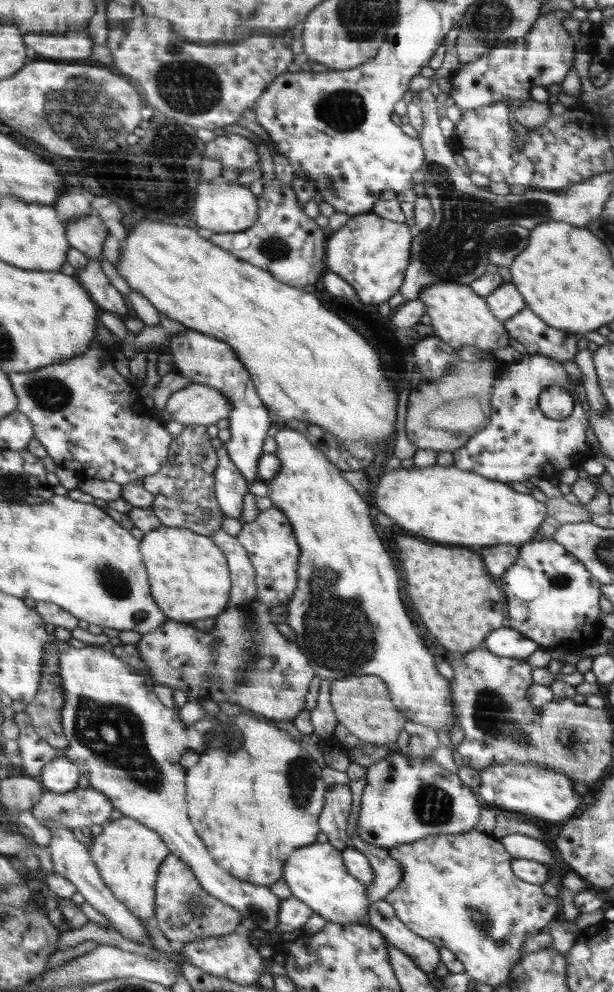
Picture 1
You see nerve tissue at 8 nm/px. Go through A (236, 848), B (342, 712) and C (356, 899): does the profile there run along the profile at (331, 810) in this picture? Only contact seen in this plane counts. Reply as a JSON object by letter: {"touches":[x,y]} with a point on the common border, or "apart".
{"A":{"touches":[320,813]},"B":"apart","C":{"touches":[333,845]}}

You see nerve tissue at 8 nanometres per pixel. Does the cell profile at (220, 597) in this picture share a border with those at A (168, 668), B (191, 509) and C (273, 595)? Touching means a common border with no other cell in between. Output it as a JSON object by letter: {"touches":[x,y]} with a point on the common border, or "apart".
{"A":{"touches":[217,544]},"B":{"touches":[186,528]},"C":"apart"}

